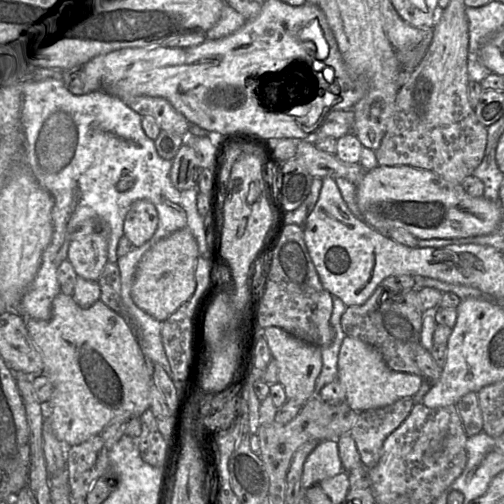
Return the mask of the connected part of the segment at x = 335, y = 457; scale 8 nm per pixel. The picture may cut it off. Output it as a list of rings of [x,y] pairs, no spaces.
[[[337,440],[320,441],[304,463],[301,485],[307,489],[342,471]]]

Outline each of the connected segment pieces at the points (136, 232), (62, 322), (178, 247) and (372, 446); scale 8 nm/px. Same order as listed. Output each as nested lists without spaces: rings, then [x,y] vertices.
[[[146,199],[135,201],[129,208],[123,226],[123,235],[133,247],[140,247],[154,235],[158,226],[155,205]]]
[[[60,292],[53,300],[52,316],[49,320],[25,318],[25,325],[41,352],[44,362],[43,374],[50,378],[54,386],[47,409],[52,430],[65,447],[81,444],[95,435],[100,435],[115,418],[140,417],[150,409],[152,375],[146,357],[129,322],[102,301],[82,308],[73,296]]]
[[[189,229],[178,230],[154,244],[143,255],[135,272],[132,298],[136,306],[164,322],[193,295],[199,256],[198,243]]]
[[[401,398],[390,405],[359,412],[349,434],[356,443],[365,468],[370,470],[378,463],[385,439],[404,422],[415,404],[413,398]]]

